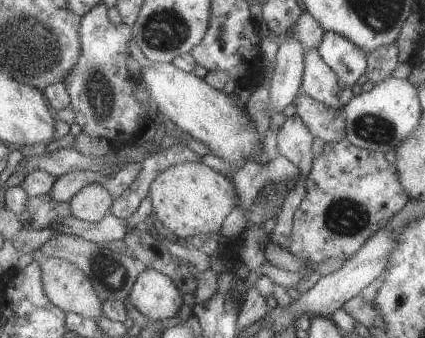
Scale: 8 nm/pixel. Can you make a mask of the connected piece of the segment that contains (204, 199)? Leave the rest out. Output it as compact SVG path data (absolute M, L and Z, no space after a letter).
M201 162L168 167L154 177L147 192L152 213L168 232L180 240L198 234L218 233L224 219L238 203L234 198L236 195L229 176L217 173Z

